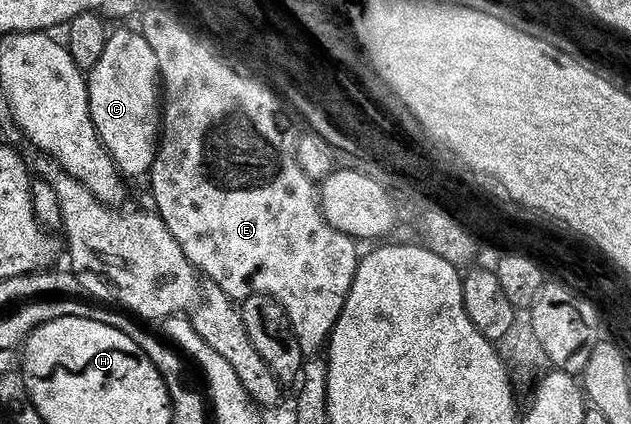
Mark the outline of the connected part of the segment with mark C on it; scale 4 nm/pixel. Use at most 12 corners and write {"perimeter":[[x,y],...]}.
{"perimeter":[[115,30],[87,79],[125,178],[162,140],[162,82],[143,32]]}

